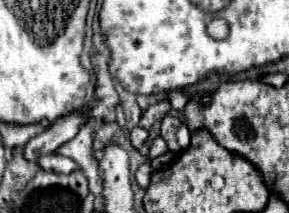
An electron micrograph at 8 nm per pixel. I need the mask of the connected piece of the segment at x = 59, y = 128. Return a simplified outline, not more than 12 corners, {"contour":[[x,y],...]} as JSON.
{"contour":[[92,102],[52,122],[26,144],[24,156],[38,160],[94,120]]}

